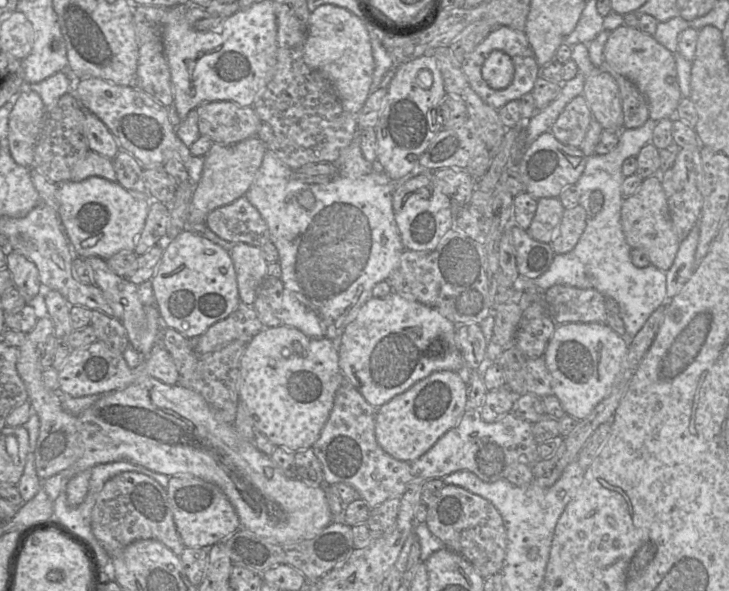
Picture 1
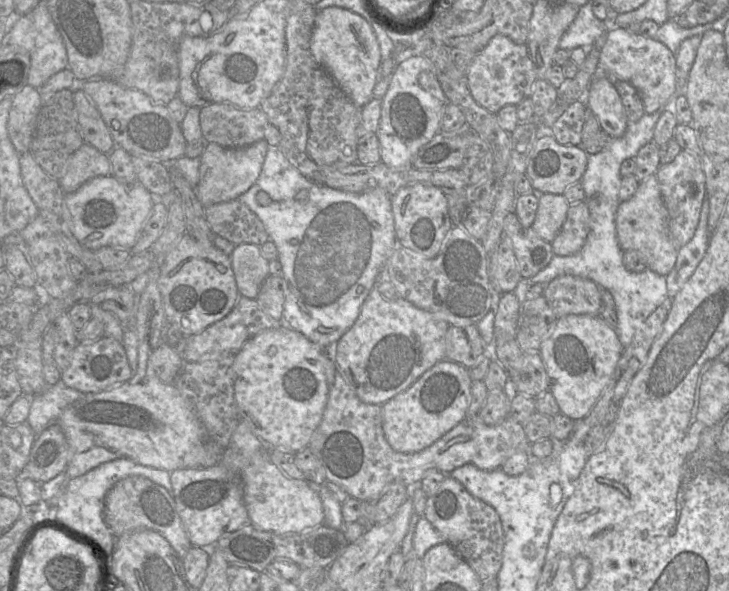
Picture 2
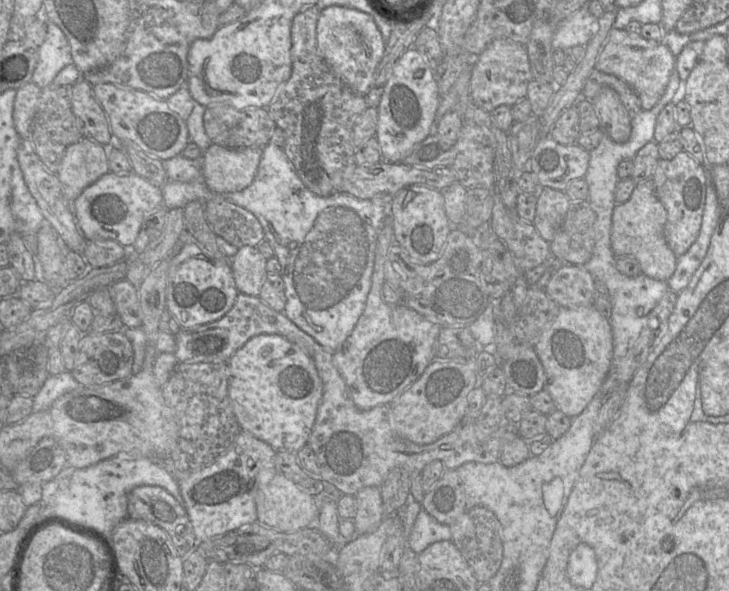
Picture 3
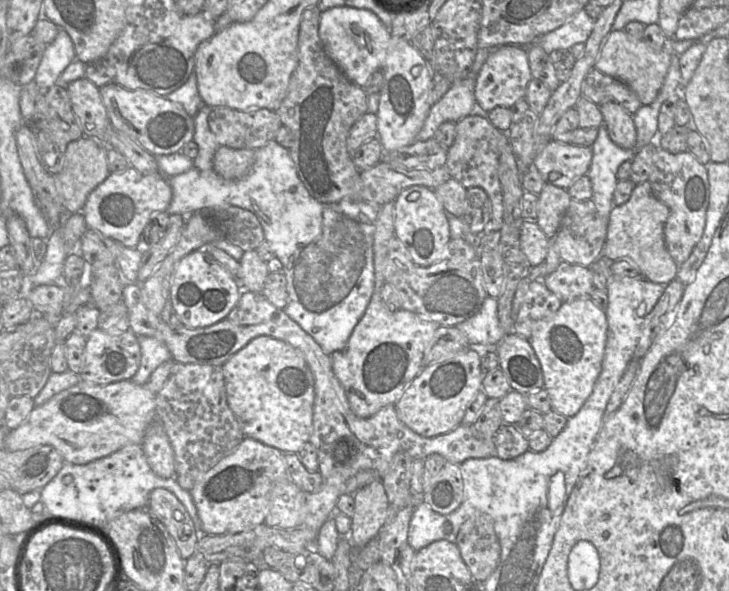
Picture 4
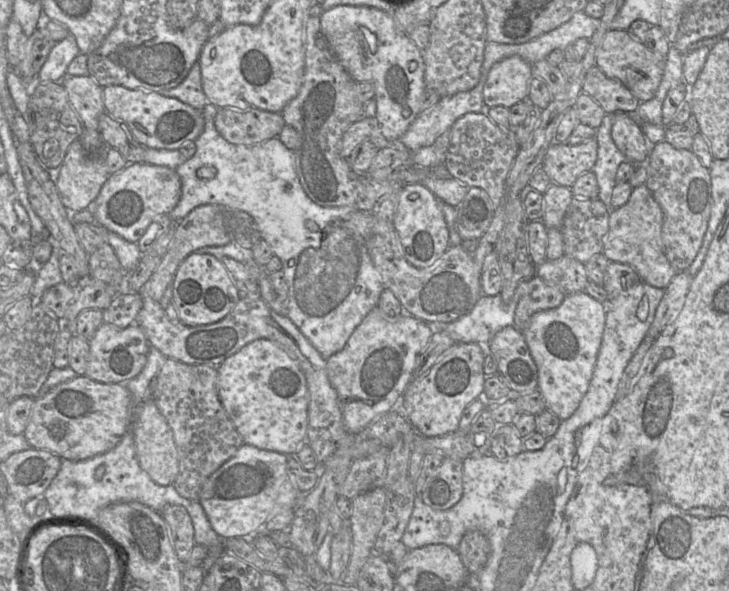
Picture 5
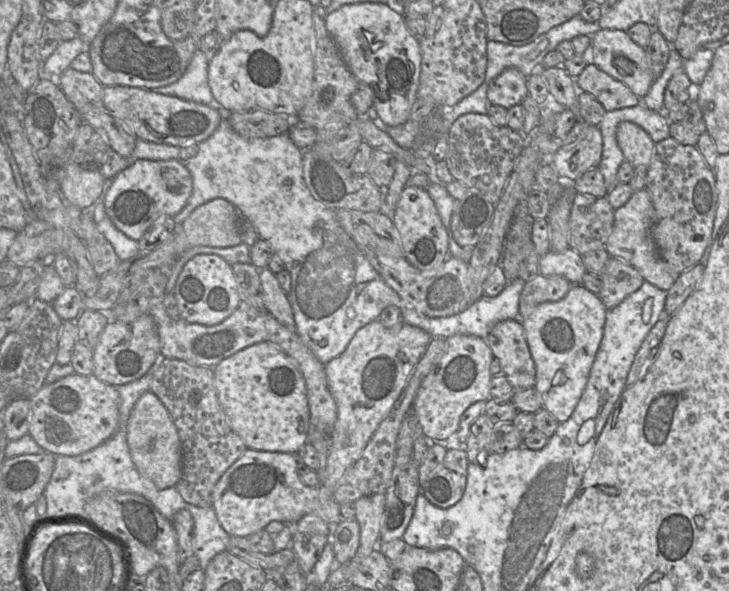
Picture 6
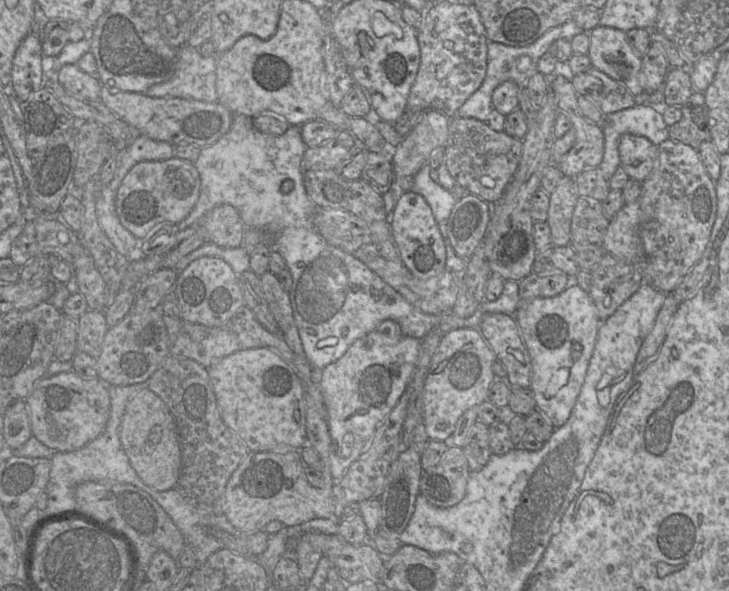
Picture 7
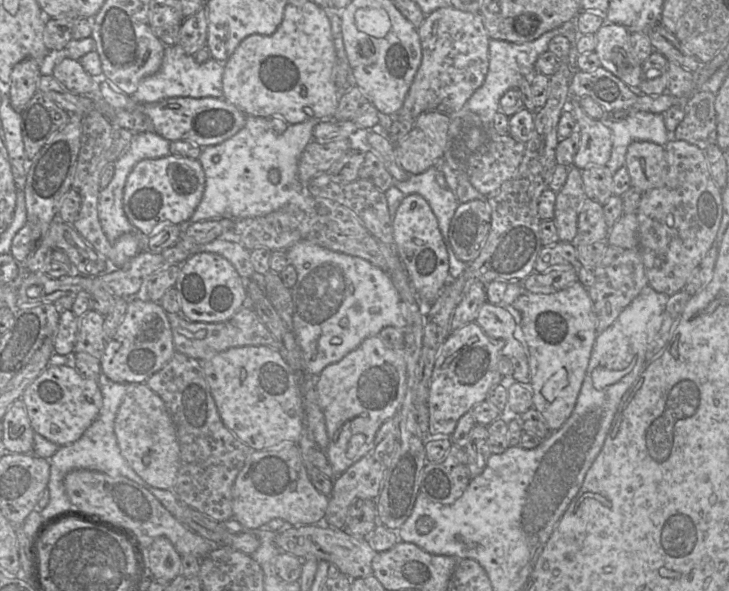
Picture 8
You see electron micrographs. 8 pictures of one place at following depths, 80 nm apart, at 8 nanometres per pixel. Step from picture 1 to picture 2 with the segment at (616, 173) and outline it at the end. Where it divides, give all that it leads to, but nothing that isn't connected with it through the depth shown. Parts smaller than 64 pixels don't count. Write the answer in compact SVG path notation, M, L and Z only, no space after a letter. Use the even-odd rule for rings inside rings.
M665 109L655 113L645 113L637 122L628 123L625 134L611 138L605 148L596 154L588 155L588 164L581 183L585 201L590 211L590 232L582 249L570 256L553 255L550 263L530 280L533 283L549 283L561 275L574 275L594 281L606 288L615 301L617 314L616 332L624 348L632 339L650 314L668 297L666 277L649 268L642 272L631 272L623 264L624 251L619 245L616 234L616 212L619 204L619 191L622 176L621 164L628 158L635 158L638 151L653 140L655 126Z

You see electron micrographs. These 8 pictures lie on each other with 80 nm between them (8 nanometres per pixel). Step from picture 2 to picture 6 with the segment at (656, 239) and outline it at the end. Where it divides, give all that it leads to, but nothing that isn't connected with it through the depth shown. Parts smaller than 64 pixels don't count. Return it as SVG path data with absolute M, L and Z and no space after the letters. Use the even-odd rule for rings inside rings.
M646 189L634 192L629 200L614 210L614 225L605 244L610 256L621 259L637 269L645 281L667 292L676 279L668 265L658 254L652 237L655 224L655 209Z

